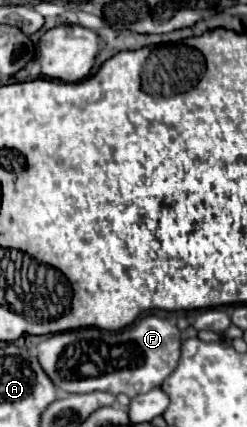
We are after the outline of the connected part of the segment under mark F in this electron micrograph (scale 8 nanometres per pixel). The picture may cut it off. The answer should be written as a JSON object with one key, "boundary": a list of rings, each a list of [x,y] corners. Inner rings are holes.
{"boundary":[[[156,315],[142,317],[138,323],[122,331],[100,331],[96,327],[66,331],[48,337],[38,345],[38,361],[58,391],[94,393],[108,391],[112,395],[126,393],[136,397],[156,389],[178,365],[180,331],[166,319]]]}

